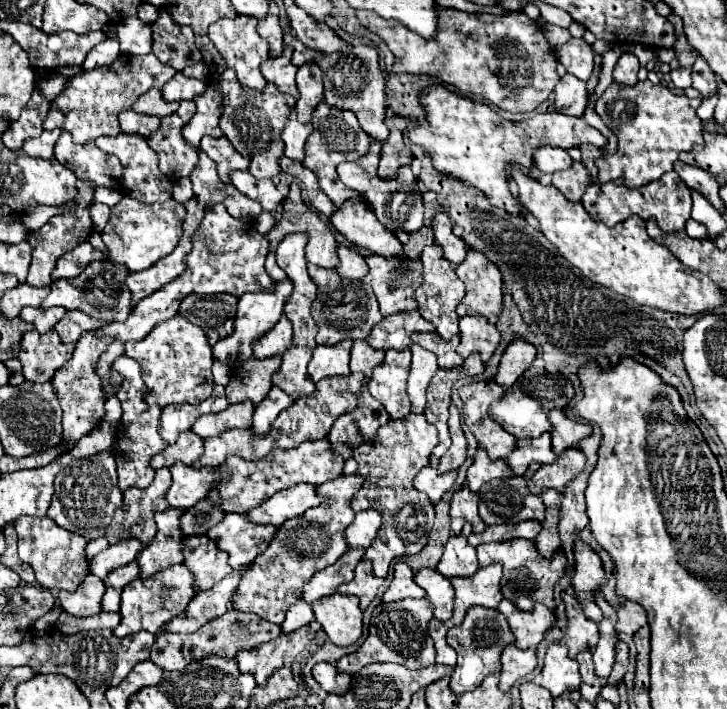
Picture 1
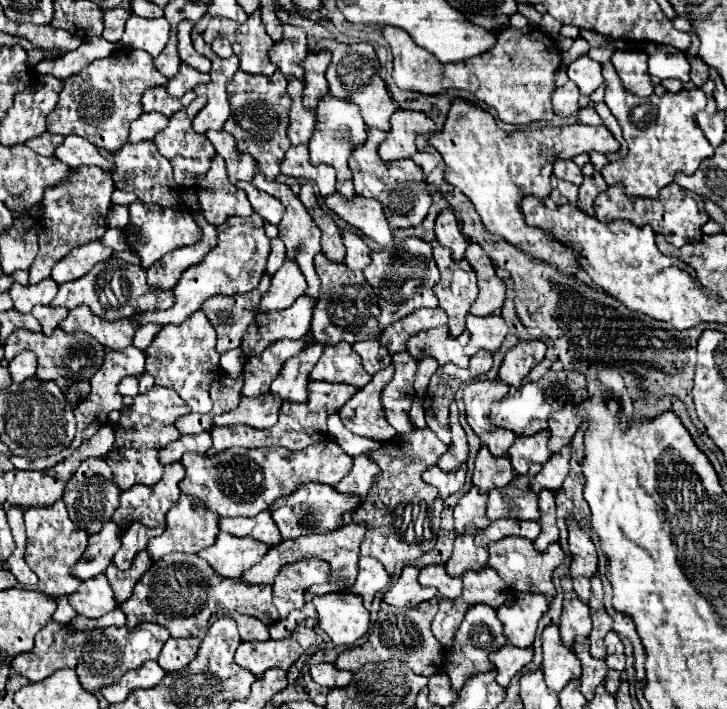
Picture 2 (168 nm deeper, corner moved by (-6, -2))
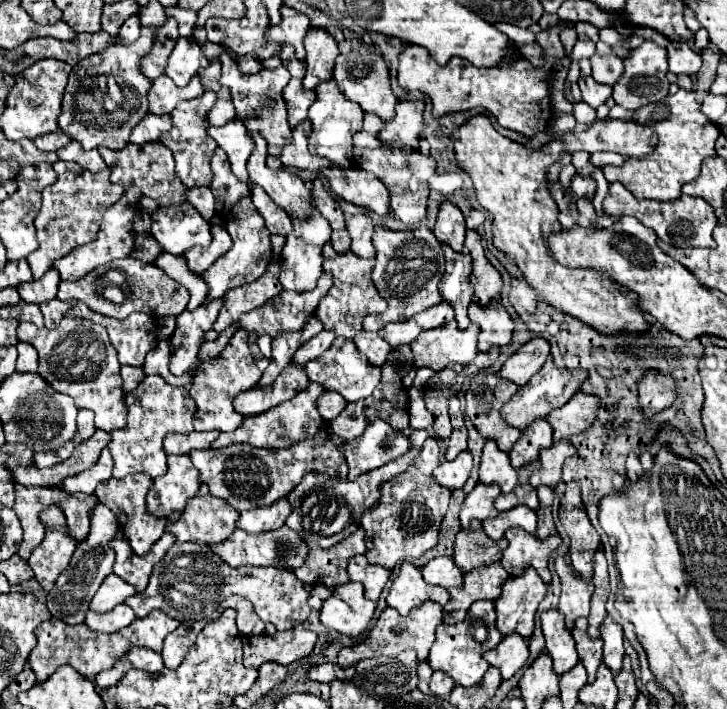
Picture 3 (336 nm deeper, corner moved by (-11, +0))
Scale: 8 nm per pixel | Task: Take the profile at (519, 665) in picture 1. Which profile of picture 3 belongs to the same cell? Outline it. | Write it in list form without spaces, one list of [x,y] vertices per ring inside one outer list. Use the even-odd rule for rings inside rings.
[[[511,634],[505,636],[501,640],[501,644],[489,652],[483,654],[483,658],[501,670],[503,680],[509,680],[521,666],[525,666],[527,658],[529,658],[529,648],[527,648],[527,640],[519,638],[519,634]]]

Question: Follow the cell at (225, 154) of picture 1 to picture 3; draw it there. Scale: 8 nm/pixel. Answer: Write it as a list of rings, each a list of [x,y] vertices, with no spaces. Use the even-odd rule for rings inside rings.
[[[233,120],[227,126],[209,128],[207,132],[219,144],[219,148],[223,148],[227,152],[233,174],[241,182],[249,182],[245,164],[247,164],[247,158],[251,156],[251,152],[255,150],[255,142],[253,142],[251,136],[247,136],[247,130],[245,130],[243,122]]]

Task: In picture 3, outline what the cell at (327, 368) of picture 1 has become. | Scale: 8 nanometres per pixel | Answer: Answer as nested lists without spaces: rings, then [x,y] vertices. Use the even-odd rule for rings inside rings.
[[[339,336],[335,338],[335,342],[331,344],[331,348],[325,354],[307,362],[305,370],[307,370],[307,376],[311,382],[319,382],[321,386],[327,386],[327,390],[339,392],[347,402],[357,402],[361,398],[371,396],[371,392],[375,390],[375,386],[381,380],[381,368],[371,366],[367,362],[367,358],[363,358],[363,354],[359,354],[353,340],[339,338]]]

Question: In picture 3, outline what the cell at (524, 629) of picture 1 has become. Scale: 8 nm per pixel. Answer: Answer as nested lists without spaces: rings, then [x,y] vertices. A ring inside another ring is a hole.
[[[525,570],[521,576],[509,578],[503,584],[501,596],[495,600],[497,630],[503,636],[519,634],[531,638],[533,618],[545,594],[547,586],[535,570]]]

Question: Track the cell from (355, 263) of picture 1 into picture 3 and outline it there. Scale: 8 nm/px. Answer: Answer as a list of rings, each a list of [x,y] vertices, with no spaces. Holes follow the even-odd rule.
[[[351,216],[347,220],[347,230],[351,236],[351,252],[355,252],[359,258],[373,258],[375,248],[371,244],[371,234],[373,234],[373,222],[369,216]]]

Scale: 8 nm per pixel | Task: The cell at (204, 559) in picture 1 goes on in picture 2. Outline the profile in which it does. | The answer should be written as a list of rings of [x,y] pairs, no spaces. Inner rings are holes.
[[[220,532],[216,544],[204,548],[202,552],[198,552],[198,556],[208,560],[220,576],[234,578],[234,576],[240,576],[244,570],[252,568],[254,564],[258,564],[258,560],[262,560],[262,556],[270,548],[272,546],[260,544],[250,536],[238,538],[238,536]]]

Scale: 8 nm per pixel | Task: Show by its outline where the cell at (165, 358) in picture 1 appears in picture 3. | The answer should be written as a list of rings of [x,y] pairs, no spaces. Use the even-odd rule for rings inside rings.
[[[211,302],[211,306],[199,306],[193,312],[183,312],[177,316],[177,328],[171,336],[171,360],[169,370],[175,376],[185,376],[187,372],[195,374],[199,372],[201,358],[199,350],[205,342],[205,332],[211,330],[211,326],[217,320],[221,308],[219,302]]]

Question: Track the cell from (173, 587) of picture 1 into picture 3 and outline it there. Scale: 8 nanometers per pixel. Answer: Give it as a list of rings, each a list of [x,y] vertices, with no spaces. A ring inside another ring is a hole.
[[[195,542],[173,544],[169,552],[163,556],[163,560],[153,568],[145,592],[125,600],[125,604],[131,606],[139,618],[147,616],[151,610],[163,610],[167,616],[177,618],[179,622],[211,618],[217,612],[219,604],[231,594],[251,600],[257,616],[263,622],[271,622],[277,630],[289,630],[295,622],[305,622],[309,618],[307,598],[311,584],[297,580],[297,576],[285,568],[235,570],[223,564],[209,546],[201,546]],[[209,566],[213,568],[213,572],[203,570]]]

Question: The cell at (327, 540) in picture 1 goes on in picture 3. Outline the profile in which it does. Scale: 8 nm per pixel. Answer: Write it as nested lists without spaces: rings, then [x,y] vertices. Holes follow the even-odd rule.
[[[375,420],[371,426],[367,426],[363,436],[347,442],[345,446],[345,458],[349,464],[347,480],[355,480],[359,474],[375,470],[387,464],[389,460],[403,456],[407,450],[409,440],[403,434],[393,432],[391,426],[387,426],[387,422]],[[383,440],[391,440],[393,448],[383,448]]]

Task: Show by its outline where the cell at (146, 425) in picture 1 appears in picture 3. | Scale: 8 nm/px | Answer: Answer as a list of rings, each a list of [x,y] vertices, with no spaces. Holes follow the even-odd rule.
[[[145,376],[135,392],[127,396],[127,426],[111,432],[109,452],[115,460],[113,478],[125,478],[127,474],[149,474],[151,478],[167,472],[167,454],[163,452],[163,440],[173,432],[191,432],[193,414],[197,406],[187,388],[175,388],[161,376]]]

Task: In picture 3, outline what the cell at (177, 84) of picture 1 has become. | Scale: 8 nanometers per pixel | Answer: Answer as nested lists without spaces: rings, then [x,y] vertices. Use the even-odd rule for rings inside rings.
[[[179,38],[175,50],[171,52],[169,64],[165,74],[177,84],[177,86],[187,86],[191,78],[201,70],[207,68],[209,60],[197,46],[193,38]]]

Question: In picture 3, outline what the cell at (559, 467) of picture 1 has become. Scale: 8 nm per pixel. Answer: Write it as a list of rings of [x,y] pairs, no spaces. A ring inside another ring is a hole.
[[[555,442],[549,450],[543,450],[539,462],[541,468],[529,478],[529,484],[533,488],[545,484],[545,486],[555,486],[561,480],[561,468],[563,462],[575,454],[575,446],[571,442]]]

